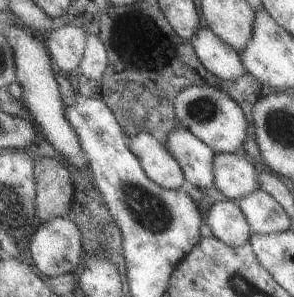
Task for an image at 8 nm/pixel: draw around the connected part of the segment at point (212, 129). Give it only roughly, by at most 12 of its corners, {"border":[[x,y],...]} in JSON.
{"border":[[205,83],[176,95],[178,125],[215,154],[242,152],[243,109]]}

